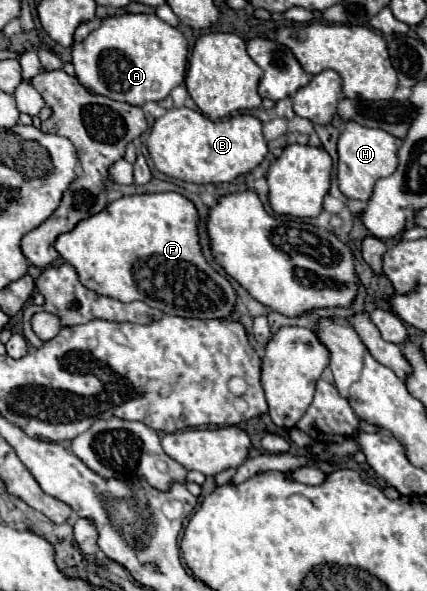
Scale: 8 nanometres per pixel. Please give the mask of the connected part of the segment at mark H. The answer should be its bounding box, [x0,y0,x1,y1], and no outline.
[338,122,398,202]

